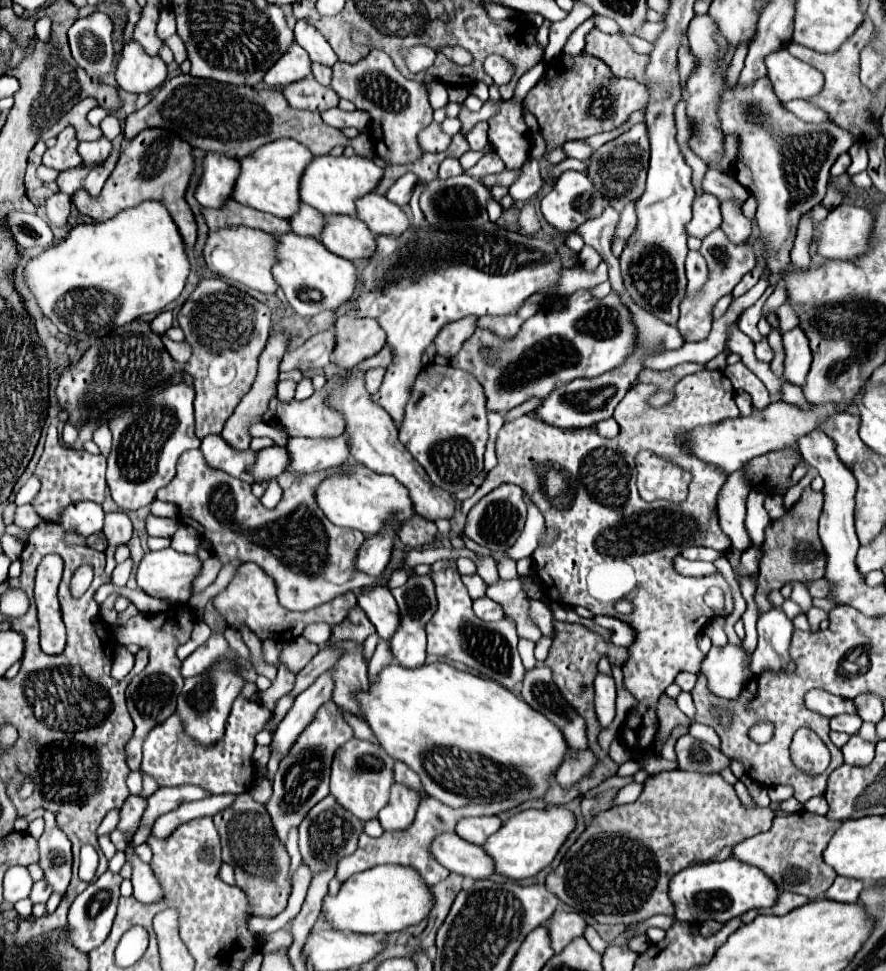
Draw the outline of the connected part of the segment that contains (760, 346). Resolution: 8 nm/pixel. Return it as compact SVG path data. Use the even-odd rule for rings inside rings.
M763 337L759 343L755 344L755 355L760 361L767 361L767 363L775 357L775 353L773 353L773 349L769 347L769 343L767 343L765 337Z

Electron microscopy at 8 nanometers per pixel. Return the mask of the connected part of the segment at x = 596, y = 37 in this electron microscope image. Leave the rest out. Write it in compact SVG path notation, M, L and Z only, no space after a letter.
M593 29L585 37L585 51L605 61L617 77L631 77L639 83L645 83L645 65L647 55L637 55L619 35L607 35L599 29Z

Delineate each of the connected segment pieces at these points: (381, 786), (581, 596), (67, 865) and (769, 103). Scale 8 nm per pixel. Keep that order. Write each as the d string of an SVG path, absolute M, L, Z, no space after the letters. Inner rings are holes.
M351 739L343 747L337 749L333 763L331 763L331 793L335 799L349 809L353 815L357 815L361 821L377 819L377 813L389 803L391 785L393 779L393 763L395 759L381 749L381 745L361 739Z
M699 371L693 375L683 377L673 387L673 401L665 407L649 407L643 405L643 399L649 399L649 385L633 385L623 401L617 405L613 419L621 421L621 431L613 439L605 439L597 435L593 429L559 429L545 425L543 421L537 421L533 417L519 417L513 421L507 421L497 437L497 467L491 469L483 481L483 485L461 503L461 513L467 513L481 497L491 493L503 483L515 483L519 485L531 503L543 513L545 527L555 529L557 535L551 543L539 545L535 553L531 555L535 569L543 571L547 569L547 575L553 579L553 587L559 591L559 597L569 607L587 607L595 615L609 615L617 617L623 623L631 625L631 629L647 641L633 641L631 645L631 657L623 665L623 687L635 697L637 705L629 709L625 725L621 729L621 739L629 751L647 751L653 743L653 735L659 727L657 721L657 701L663 695L663 691L673 683L677 673L689 671L697 673L701 669L701 663L705 659L705 653L697 647L697 633L705 627L707 621L713 619L713 611L703 603L703 595L709 591L709 587L721 587L725 593L725 611L733 611L733 593L727 589L727 581L723 575L709 575L709 577L683 577L675 573L671 561L675 555L691 543L701 543L695 539L705 537L707 529L707 517L711 511L715 511L717 493L721 485L725 483L725 475L705 463L697 463L693 455L687 455L677 447L677 439L691 431L695 425L703 423L719 423L729 417L739 417L739 409L735 405L735 389L731 381L721 371ZM643 449L657 451L659 457L677 463L681 469L689 471L693 475L689 483L689 497L687 501L675 505L667 501L655 501L647 503L639 497L637 491L637 469L635 469L635 455ZM629 599L635 603L635 611L631 615L619 615L615 611L615 601Z
M45 811L45 833L39 839L39 865L45 871L47 883L53 887L53 891L65 893L69 879L71 879L71 845L61 833L61 829L55 825L55 815L51 811Z
M767 77L755 81L749 89L729 89L729 93L725 93L725 101L721 101L721 129L725 129L725 135L733 131L739 135L737 181L759 199L755 221L765 245L775 249L767 259L767 267L771 273L783 275L791 263L789 251L799 217L823 201L833 161L857 143L859 137L835 121L807 123L781 109L781 101L775 97Z

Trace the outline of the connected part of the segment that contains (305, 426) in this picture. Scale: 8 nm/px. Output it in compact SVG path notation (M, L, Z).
M325 387L321 391L315 391L309 399L303 401L281 401L277 395L271 397L269 409L263 415L263 421L271 427L283 427L289 437L311 437L311 439L333 439L341 435L341 417L333 413L333 409L325 409Z

